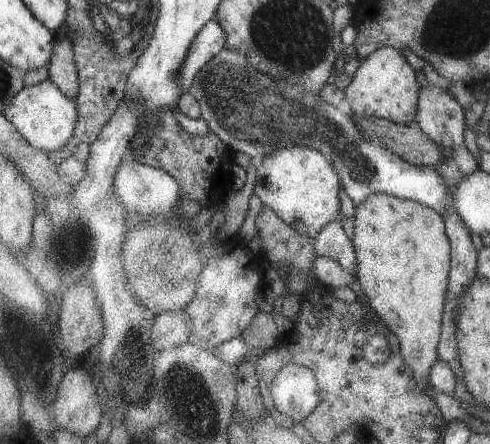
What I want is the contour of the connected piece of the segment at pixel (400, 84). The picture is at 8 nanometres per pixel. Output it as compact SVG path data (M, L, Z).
M391 46L376 49L361 60L351 83L344 89L352 113L357 117L377 117L407 125L415 121L419 107L419 83L415 71L397 48Z

